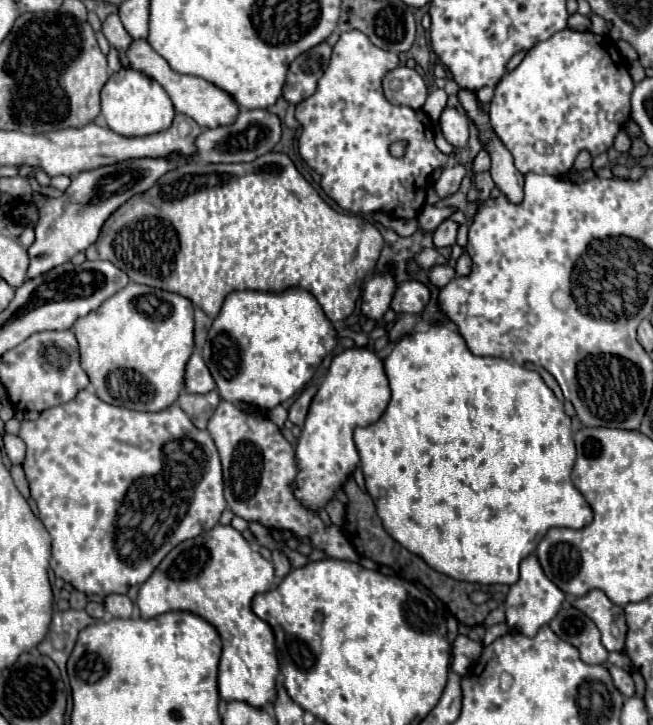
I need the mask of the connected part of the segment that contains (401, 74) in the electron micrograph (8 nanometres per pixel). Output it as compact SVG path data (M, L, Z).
M399 65L385 73L383 93L393 105L405 105L419 111L427 99L427 85L415 69Z

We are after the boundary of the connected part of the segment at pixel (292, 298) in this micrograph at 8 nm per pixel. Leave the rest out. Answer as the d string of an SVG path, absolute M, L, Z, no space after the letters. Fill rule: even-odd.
M287 289L283 293L259 293L259 291L233 291L219 315L215 317L207 343L203 347L203 359L217 383L219 395L225 401L251 403L263 409L273 409L285 399L301 391L317 371L323 357L335 347L337 335L325 317L317 299L303 289Z

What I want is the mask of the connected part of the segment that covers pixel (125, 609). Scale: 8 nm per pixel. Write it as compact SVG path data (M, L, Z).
M107 595L105 597L105 609L111 617L129 619L133 613L133 603L129 601L127 595Z

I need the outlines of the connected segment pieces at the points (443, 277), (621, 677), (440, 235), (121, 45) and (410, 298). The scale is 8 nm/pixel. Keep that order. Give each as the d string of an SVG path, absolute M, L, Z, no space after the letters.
M437 265L428 270L428 277L433 285L437 287L445 287L453 277L456 276L456 271L449 265Z
M609 665L609 671L611 671L615 687L623 693L623 697L633 697L635 695L635 683L633 683L631 675L627 671L615 667L615 665Z
M445 219L437 231L433 233L433 243L435 247L447 247L447 245L453 245L457 241L457 231L459 231L459 225L453 221L453 219Z
M117 13L109 15L105 19L105 23L103 23L103 35L107 37L109 45L113 45L113 47L119 49L119 53L123 53L125 47L129 47L129 43L131 43L131 37L125 31L125 27L123 27L123 23L121 23L121 19L119 19Z
M405 281L397 287L391 301L393 311L397 313L421 313L431 299L431 289L419 281Z

